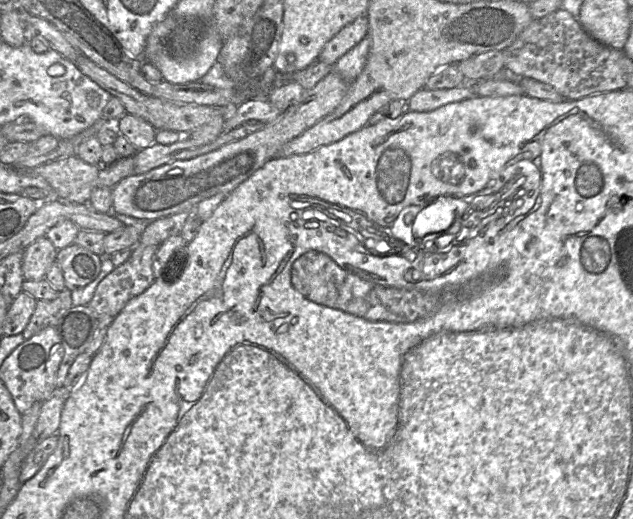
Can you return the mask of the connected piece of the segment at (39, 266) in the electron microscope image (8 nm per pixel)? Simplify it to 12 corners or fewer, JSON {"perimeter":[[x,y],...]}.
{"perimeter":[[45,236],[23,252],[24,280],[44,279],[58,249]]}

